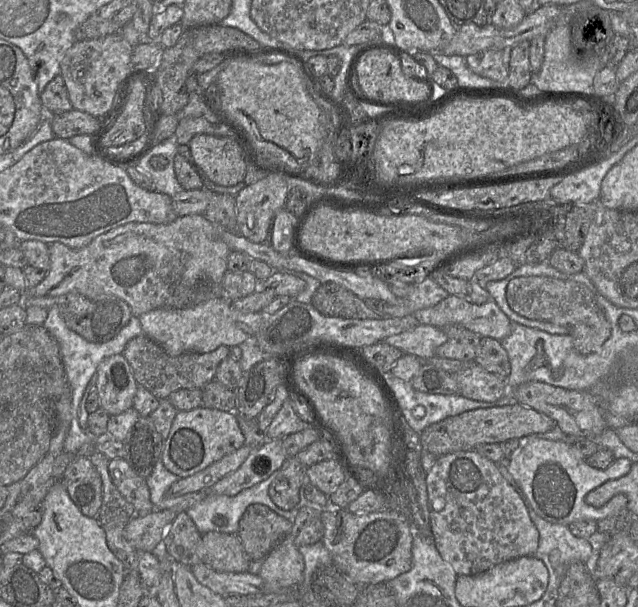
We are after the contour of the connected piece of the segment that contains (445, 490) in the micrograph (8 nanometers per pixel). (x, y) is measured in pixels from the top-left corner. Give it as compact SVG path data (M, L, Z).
M475 450L436 458L426 474L429 524L442 559L457 575L474 575L502 562L535 553L539 532L515 489L492 462Z

